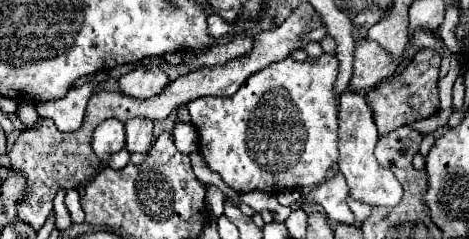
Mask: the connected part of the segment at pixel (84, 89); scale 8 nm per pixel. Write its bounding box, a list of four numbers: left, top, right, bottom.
[36,84,92,132]

